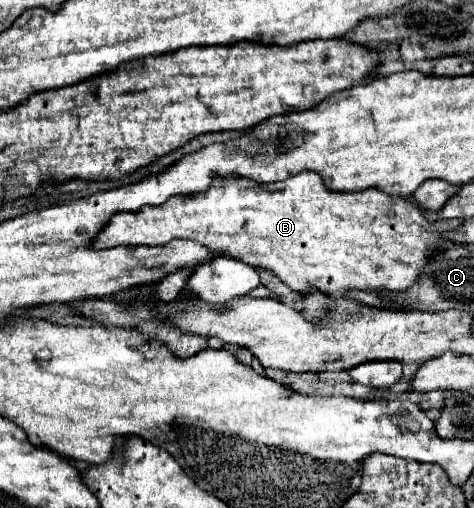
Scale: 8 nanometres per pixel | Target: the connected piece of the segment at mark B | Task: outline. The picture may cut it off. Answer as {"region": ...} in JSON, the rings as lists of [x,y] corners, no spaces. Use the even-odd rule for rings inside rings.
{"region":[[[306,171],[286,181],[260,185],[248,177],[218,177],[212,179],[210,189],[196,195],[174,195],[162,205],[144,205],[136,213],[122,211],[110,217],[108,225],[96,235],[96,247],[138,247],[138,245],[166,245],[172,239],[190,239],[218,255],[244,261],[254,269],[272,271],[292,291],[308,293],[310,287],[342,297],[348,289],[360,291],[406,291],[422,273],[428,255],[438,247],[438,233],[458,227],[458,219],[428,221],[422,209],[408,199],[388,197],[376,189],[360,193],[330,191],[322,177]]]}

